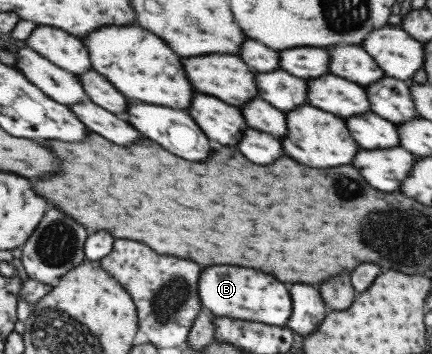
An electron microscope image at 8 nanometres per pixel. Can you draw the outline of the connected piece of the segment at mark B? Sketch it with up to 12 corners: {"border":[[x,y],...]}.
{"border":[[212,265],[203,307],[284,327],[292,295],[258,269]]}

